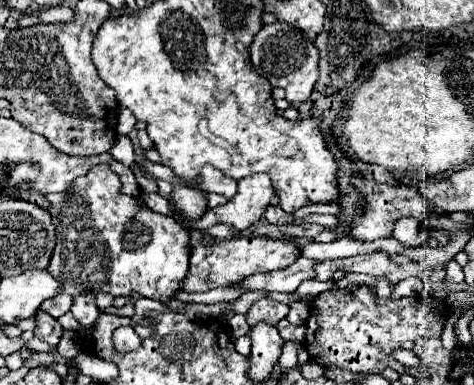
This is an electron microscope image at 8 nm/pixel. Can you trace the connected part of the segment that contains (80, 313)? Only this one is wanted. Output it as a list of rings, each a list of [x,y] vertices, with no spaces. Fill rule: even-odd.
[[[83,294],[79,298],[73,300],[73,306],[71,306],[71,312],[73,316],[77,318],[77,322],[81,326],[93,326],[95,320],[99,318],[99,308],[95,306],[95,294]]]

